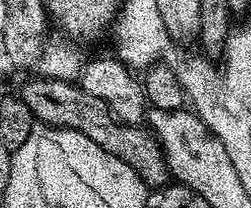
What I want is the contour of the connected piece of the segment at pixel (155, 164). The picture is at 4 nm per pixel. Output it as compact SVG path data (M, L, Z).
M33 76L33 81L28 81L18 90L18 96L25 101L35 120L41 126L54 129L73 129L86 139L98 143L102 151L110 151L122 163L134 167L134 171L149 187L164 187L169 184L170 174L168 165L164 162L164 151L160 148L156 138L147 128L140 125L122 125L113 117L94 95L84 92L79 84L70 81L55 81L52 77Z

